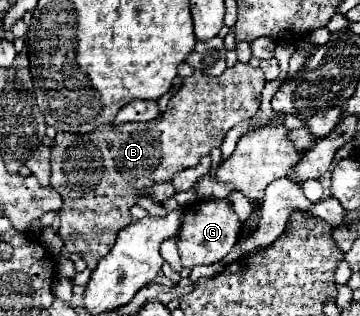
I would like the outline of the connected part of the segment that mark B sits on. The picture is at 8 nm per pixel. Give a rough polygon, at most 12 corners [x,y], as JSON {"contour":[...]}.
{"contour":[[264,72],[192,74],[150,122],[58,132],[66,252],[94,270],[150,182],[260,108]]}

